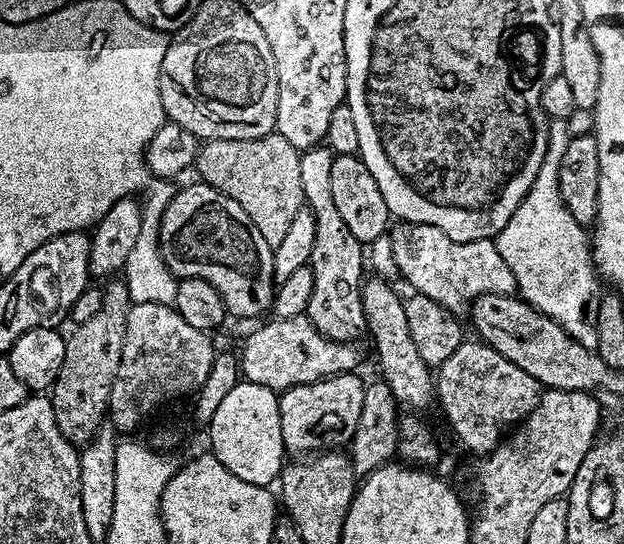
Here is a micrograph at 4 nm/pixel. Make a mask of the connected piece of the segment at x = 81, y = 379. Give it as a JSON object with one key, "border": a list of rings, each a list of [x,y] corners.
{"border":[[[111,280],[101,294],[101,309],[92,318],[77,324],[67,336],[64,360],[60,372],[50,388],[53,415],[61,433],[76,447],[93,440],[104,423],[110,401],[112,383],[115,382],[123,357],[127,315],[132,304],[125,280]]]}

